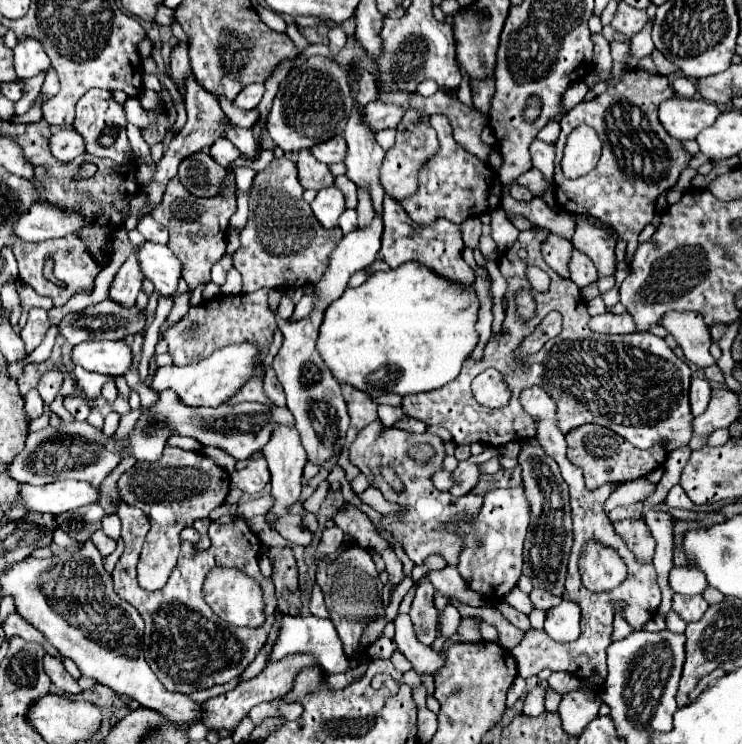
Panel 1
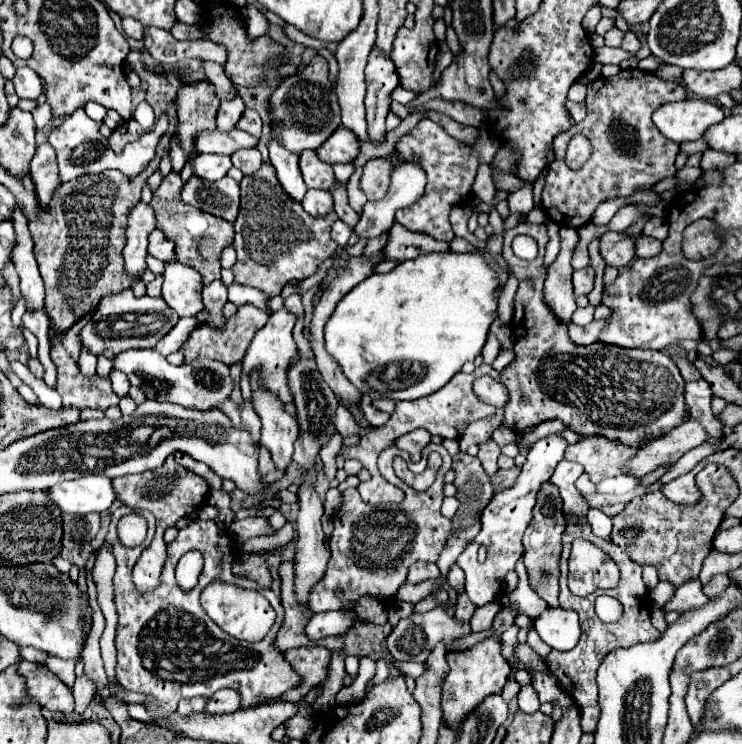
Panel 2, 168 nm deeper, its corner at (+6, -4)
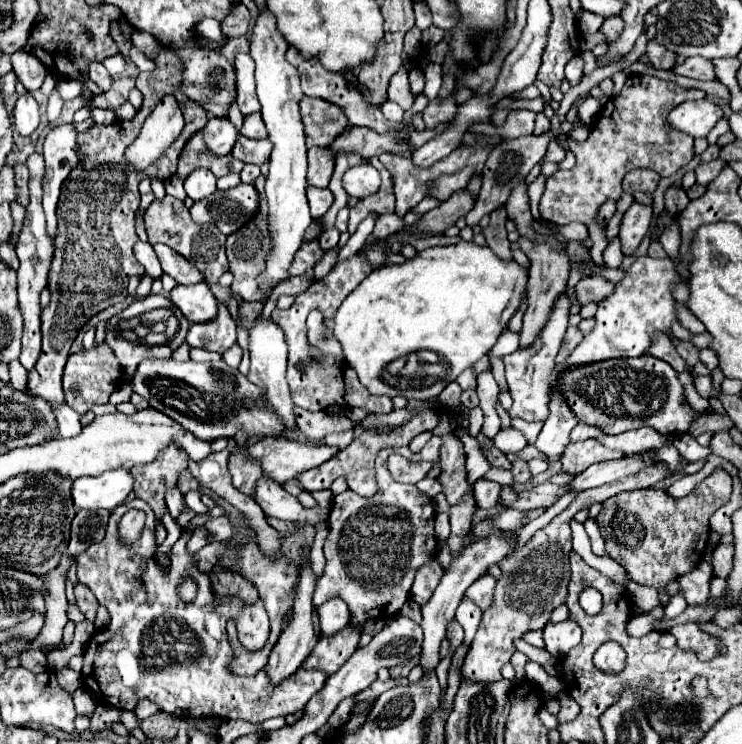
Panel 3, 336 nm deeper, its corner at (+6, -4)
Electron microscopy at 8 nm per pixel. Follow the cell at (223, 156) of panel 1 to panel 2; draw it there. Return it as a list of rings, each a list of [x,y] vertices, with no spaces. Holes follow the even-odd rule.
[[[208,153],[208,155],[196,155],[192,159],[192,165],[194,165],[192,167],[192,175],[194,177],[200,177],[204,181],[214,183],[214,181],[222,179],[228,173],[228,169],[232,167],[232,161],[226,155]]]

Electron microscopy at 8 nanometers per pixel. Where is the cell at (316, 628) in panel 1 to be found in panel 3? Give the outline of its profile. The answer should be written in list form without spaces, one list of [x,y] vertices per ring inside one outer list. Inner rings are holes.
[[[332,599],[318,607],[320,619],[320,637],[332,637],[336,631],[344,629],[350,623],[348,605],[342,599]]]

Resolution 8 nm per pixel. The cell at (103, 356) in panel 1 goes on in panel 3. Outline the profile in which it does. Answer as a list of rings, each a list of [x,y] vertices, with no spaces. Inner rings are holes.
[[[144,359],[134,373],[134,393],[142,395],[150,407],[170,415],[186,431],[194,433],[200,439],[216,437],[236,437],[240,431],[252,435],[270,437],[280,433],[282,423],[276,419],[270,405],[266,405],[264,393],[260,387],[252,385],[238,369],[226,365],[224,359],[210,363],[196,363],[168,359]]]

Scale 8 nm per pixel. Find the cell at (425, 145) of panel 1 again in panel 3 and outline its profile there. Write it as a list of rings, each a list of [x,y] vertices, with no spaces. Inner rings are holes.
[[[362,163],[362,165],[356,165],[350,171],[346,171],[346,175],[342,177],[342,183],[344,183],[344,189],[348,191],[348,195],[362,199],[362,197],[378,193],[380,173],[370,163]]]

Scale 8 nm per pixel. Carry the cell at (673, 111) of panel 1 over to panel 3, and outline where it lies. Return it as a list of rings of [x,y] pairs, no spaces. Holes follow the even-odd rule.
[[[710,99],[684,101],[668,113],[668,125],[694,139],[704,139],[718,119],[722,119],[722,109]]]

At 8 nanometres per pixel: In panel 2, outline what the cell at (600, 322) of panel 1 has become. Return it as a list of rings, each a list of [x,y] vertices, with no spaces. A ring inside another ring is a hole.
[[[592,321],[590,325],[586,327],[578,327],[574,323],[568,325],[568,335],[570,335],[570,341],[576,343],[576,345],[590,345],[596,341],[596,335],[600,333],[600,329],[604,327],[606,321]]]

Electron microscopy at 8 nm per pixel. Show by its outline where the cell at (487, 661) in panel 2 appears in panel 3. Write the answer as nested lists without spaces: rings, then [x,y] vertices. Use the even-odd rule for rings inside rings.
[[[658,463],[658,467],[652,465],[650,471],[646,469],[646,471],[640,471],[638,475],[624,477],[622,481],[602,485],[598,489],[586,489],[586,491],[578,493],[574,503],[566,511],[556,515],[548,527],[536,531],[534,537],[520,551],[514,551],[514,553],[510,553],[510,557],[502,559],[498,563],[500,569],[502,569],[502,577],[500,577],[500,581],[496,585],[496,591],[494,591],[494,603],[492,603],[490,609],[484,611],[478,633],[476,633],[472,645],[470,645],[470,651],[468,651],[466,661],[462,665],[462,681],[464,679],[468,679],[470,683],[500,681],[502,679],[502,673],[500,673],[502,665],[508,663],[510,657],[516,651],[514,639],[522,637],[524,631],[542,629],[550,621],[550,615],[552,615],[554,607],[564,603],[566,585],[570,581],[570,563],[568,563],[568,555],[572,551],[570,525],[568,525],[570,519],[580,509],[588,509],[596,501],[610,499],[612,495],[622,493],[622,491],[646,489],[646,487],[662,481],[668,475],[672,475],[668,465]]]

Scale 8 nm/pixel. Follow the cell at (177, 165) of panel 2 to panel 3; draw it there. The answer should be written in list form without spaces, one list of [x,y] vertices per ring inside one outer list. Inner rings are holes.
[[[172,175],[170,179],[166,179],[166,193],[178,199],[186,199],[186,191],[184,191],[184,181],[178,175]]]

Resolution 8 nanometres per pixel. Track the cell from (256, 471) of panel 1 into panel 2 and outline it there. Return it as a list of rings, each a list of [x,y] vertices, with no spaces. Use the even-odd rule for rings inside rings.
[[[260,445],[260,465],[258,465],[258,471],[260,471],[260,475],[268,483],[274,483],[274,481],[278,481],[278,479],[282,479],[286,475],[286,471],[276,469],[276,465],[272,461],[272,455],[270,455],[270,451],[264,445]]]

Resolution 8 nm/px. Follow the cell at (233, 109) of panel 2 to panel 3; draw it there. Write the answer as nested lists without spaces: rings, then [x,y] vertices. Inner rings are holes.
[[[208,119],[208,127],[204,127],[204,141],[216,155],[228,155],[236,137],[238,131],[230,119]]]

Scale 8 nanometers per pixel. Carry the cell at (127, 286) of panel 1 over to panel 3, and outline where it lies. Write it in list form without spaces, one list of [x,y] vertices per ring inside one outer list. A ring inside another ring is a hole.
[[[240,135],[236,139],[236,145],[232,147],[230,155],[234,155],[236,159],[240,159],[244,163],[262,165],[270,157],[270,151],[272,151],[272,143],[268,143],[268,139],[254,141],[254,139],[248,139],[248,137]]]

